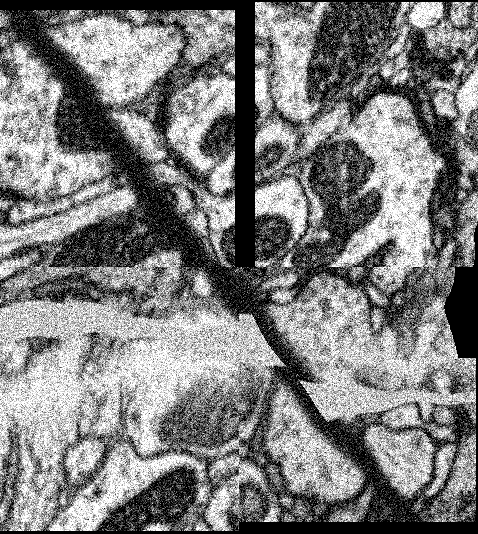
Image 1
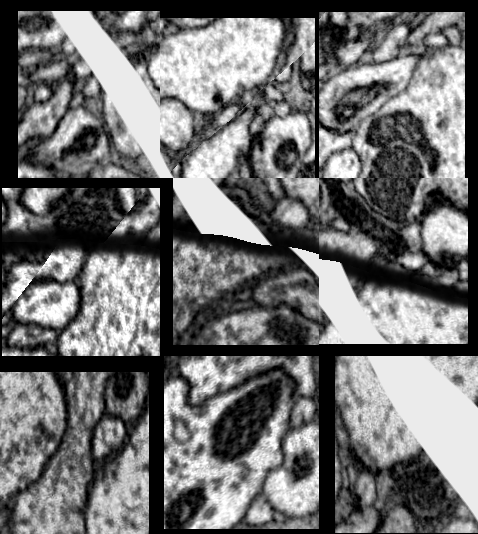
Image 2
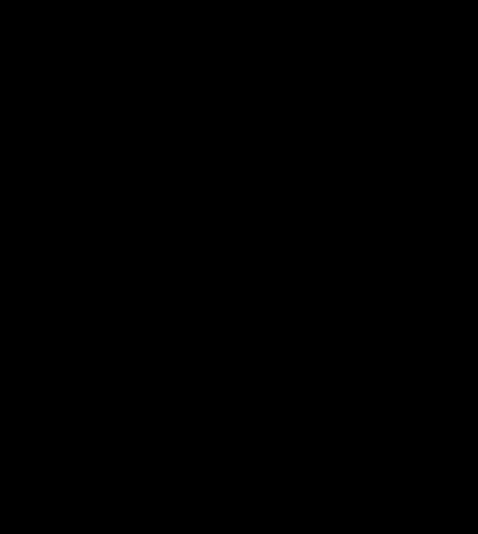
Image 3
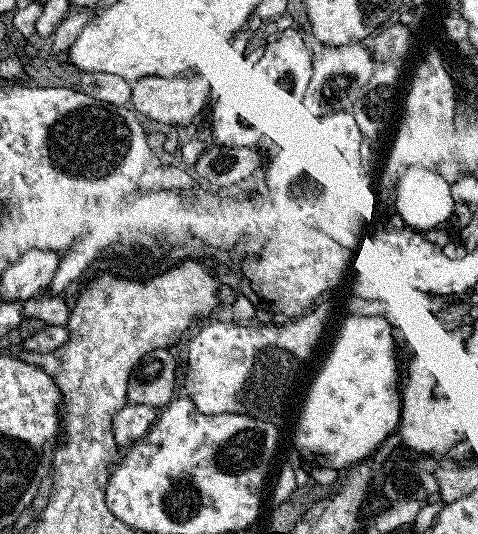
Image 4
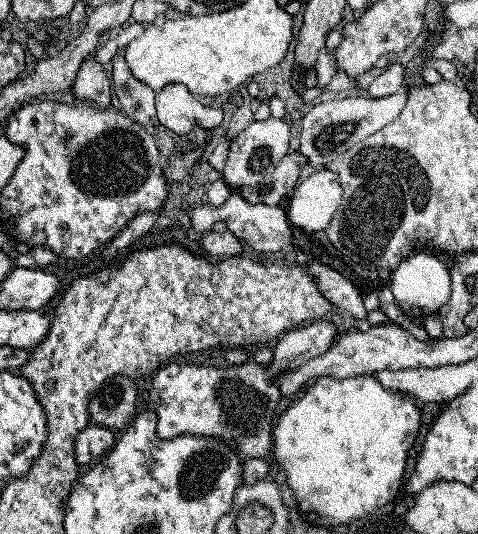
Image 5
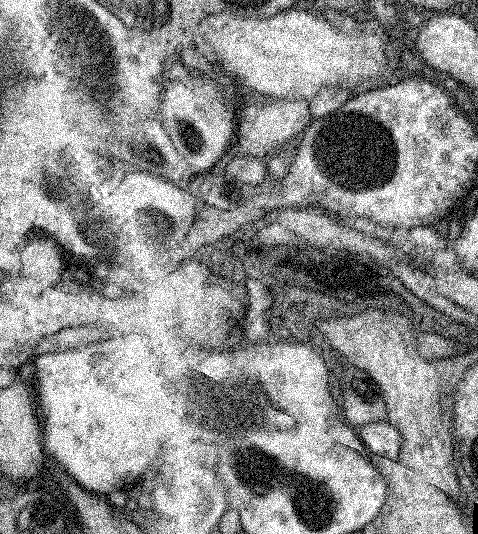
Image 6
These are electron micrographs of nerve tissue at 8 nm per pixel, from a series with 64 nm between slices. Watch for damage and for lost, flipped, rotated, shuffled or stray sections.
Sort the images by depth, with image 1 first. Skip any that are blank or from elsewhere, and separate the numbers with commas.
1, 6, 4, 5, 2

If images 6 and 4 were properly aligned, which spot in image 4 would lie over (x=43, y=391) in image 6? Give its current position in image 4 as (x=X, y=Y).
(x=384, y=356)

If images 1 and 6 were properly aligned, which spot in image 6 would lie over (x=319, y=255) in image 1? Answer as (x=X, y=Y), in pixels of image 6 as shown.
(x=98, y=232)

